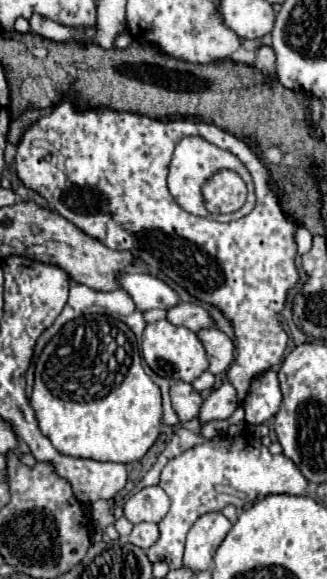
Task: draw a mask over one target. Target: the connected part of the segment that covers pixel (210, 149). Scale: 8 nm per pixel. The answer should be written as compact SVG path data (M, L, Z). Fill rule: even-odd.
M188 136L184 140L178 142L176 150L174 150L174 156L172 156L172 162L170 162L170 168L168 168L168 190L172 194L172 198L176 200L176 204L180 208L184 208L186 212L190 214L196 214L196 216L202 216L202 218L208 218L208 220L216 220L216 222L230 222L230 220L238 220L242 216L246 216L254 204L256 204L256 196L254 196L254 184L252 184L252 178L250 178L250 172L246 170L246 166L234 156L230 154L228 150L222 150L214 144L208 144L204 138L200 136ZM218 170L234 170L236 174L240 174L240 178L246 182L248 186L248 200L246 204L238 210L238 212L232 212L232 214L210 214L206 208L204 208L204 202L202 202L202 194L200 194L200 186L204 184L204 180L208 180L214 172Z

